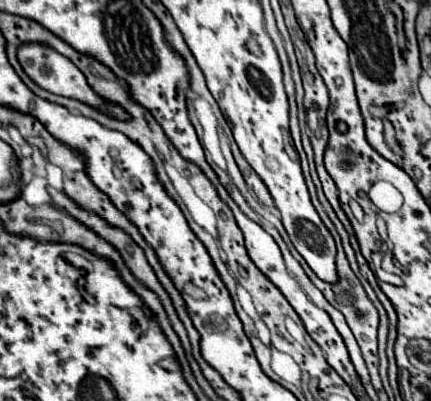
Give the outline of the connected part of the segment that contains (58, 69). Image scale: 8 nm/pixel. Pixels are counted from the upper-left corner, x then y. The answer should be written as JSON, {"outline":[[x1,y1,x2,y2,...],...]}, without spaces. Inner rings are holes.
{"outline":[[24,44,20,46,18,50,18,60,24,68,24,72,44,90,52,92,52,94,60,94,60,96,66,96,66,98,76,98,96,110,104,110,104,114,112,114,112,118,128,118,128,114,124,114,124,110,120,110,120,106,108,106,108,102,104,102,104,98,100,98,100,94,96,94,84,74,80,74,80,70,76,70,76,66,64,58,62,54,58,54,56,50,52,50,50,46,44,46,44,44]]}

